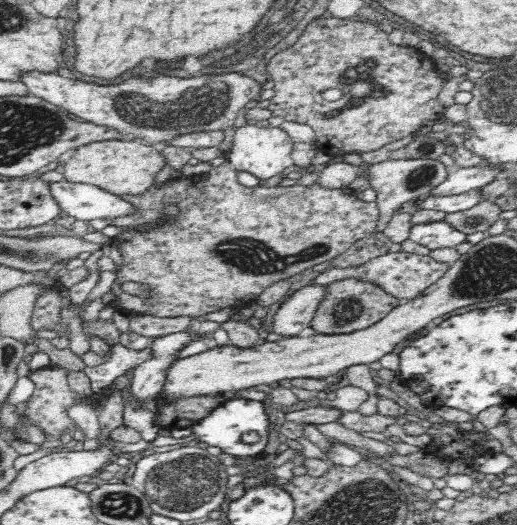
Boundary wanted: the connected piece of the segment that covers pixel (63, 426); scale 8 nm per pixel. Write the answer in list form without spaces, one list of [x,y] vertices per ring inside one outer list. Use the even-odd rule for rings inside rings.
[[[51,365],[30,370],[27,373],[27,378],[34,384],[34,391],[24,402],[24,413],[22,413],[22,417],[30,423],[30,426],[40,428],[49,440],[60,440],[64,434],[72,435],[79,429],[79,426],[68,416],[70,407],[80,405],[81,402],[84,405],[93,405],[96,415],[99,416],[103,410],[102,405],[106,403],[108,395],[110,395],[110,388],[115,388],[114,383],[112,383],[110,387],[104,388],[101,392],[93,393],[92,396],[82,397],[70,388],[68,375],[70,375],[70,371],[66,370],[66,368]]]

